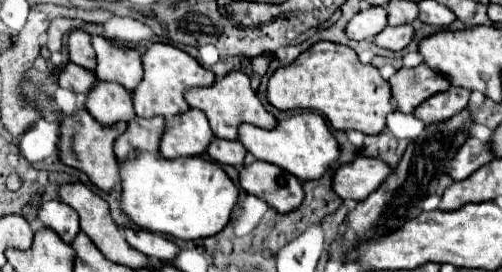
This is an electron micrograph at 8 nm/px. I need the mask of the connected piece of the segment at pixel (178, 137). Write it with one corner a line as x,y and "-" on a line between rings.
189,109
165,121
159,153
165,159
203,155
211,139
213,131
207,123
207,117
197,109

